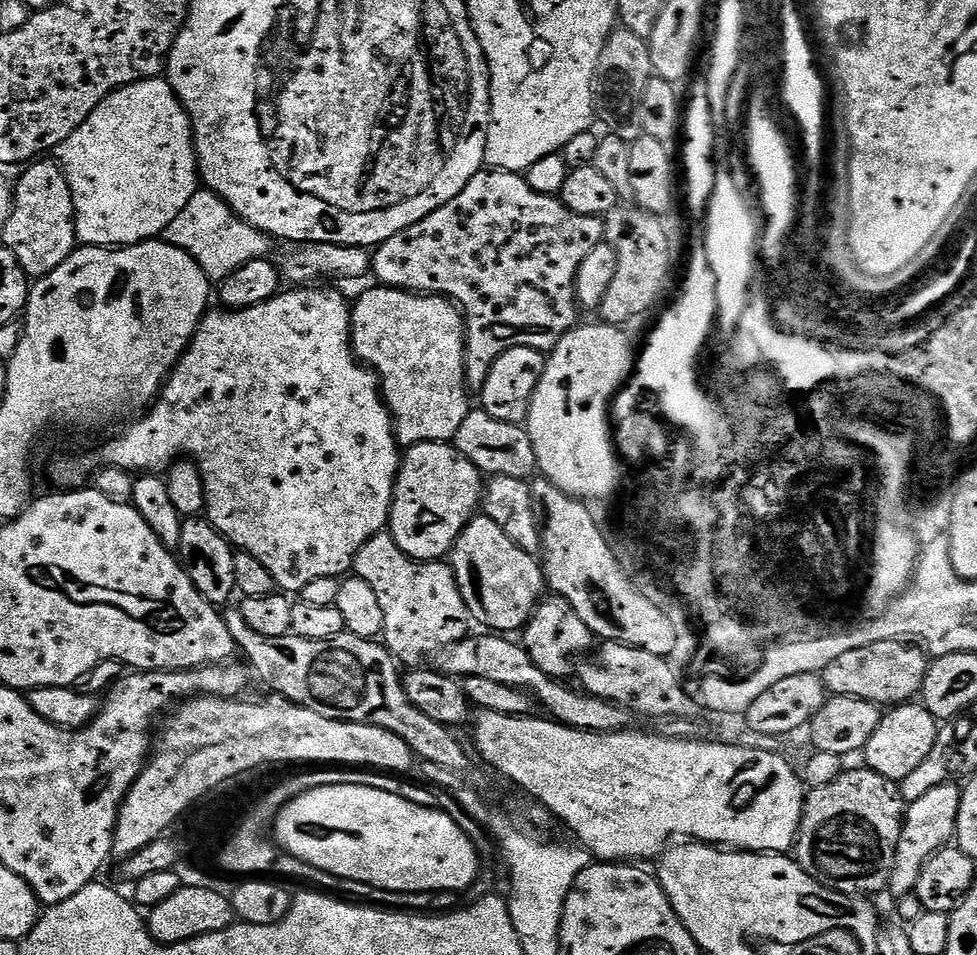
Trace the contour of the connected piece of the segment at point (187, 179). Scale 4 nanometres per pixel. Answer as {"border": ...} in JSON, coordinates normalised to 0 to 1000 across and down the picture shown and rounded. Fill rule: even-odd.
{"border":[[[168,82],[143,84],[139,88],[130,88],[129,91],[122,92],[120,96],[112,98],[98,112],[96,119],[92,119],[92,124],[88,124],[88,128],[84,128],[84,132],[80,132],[80,136],[76,136],[72,145],[68,145],[68,149],[63,149],[55,156],[55,166],[68,182],[68,191],[74,200],[74,210],[78,221],[78,250],[86,258],[126,260],[132,255],[144,255],[146,251],[161,250],[170,241],[170,237],[174,237],[174,232],[178,232],[178,228],[182,228],[182,224],[190,220],[190,212],[194,212],[194,207],[199,207],[199,203],[203,200],[201,148],[197,145],[197,126],[184,104],[181,103],[180,96]]]}

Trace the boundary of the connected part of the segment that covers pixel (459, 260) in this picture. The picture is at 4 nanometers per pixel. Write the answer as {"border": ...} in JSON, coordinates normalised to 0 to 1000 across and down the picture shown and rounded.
{"border":[[[492,178],[456,216],[444,220],[432,232],[403,245],[394,255],[388,257],[381,264],[381,285],[386,289],[388,296],[395,302],[409,302],[414,306],[428,306],[431,308],[441,308],[453,310],[463,315],[471,324],[475,333],[475,346],[477,349],[477,359],[475,362],[475,393],[480,412],[490,413],[493,404],[497,404],[497,392],[502,392],[502,383],[518,366],[526,366],[530,362],[542,362],[547,366],[561,371],[569,363],[569,360],[581,348],[591,342],[593,333],[596,330],[595,324],[590,316],[590,305],[588,295],[592,287],[592,279],[600,271],[600,266],[608,262],[618,251],[618,231],[612,226],[601,226],[600,224],[588,224],[573,210],[572,205],[560,205],[551,203],[540,194],[539,187],[531,180],[510,180],[507,178]]]}

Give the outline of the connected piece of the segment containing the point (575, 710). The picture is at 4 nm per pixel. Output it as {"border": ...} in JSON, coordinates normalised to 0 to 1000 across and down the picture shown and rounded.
{"border":[[[480,664],[468,674],[462,674],[446,684],[445,703],[464,710],[502,710],[505,714],[514,714],[514,718],[532,720],[546,730],[550,738],[557,737],[558,743],[561,745],[558,747],[564,753],[584,762],[595,762],[601,766],[634,766],[644,761],[645,750],[639,742],[622,737],[610,729],[595,727],[589,719],[580,720],[580,715],[555,706],[555,702],[547,697],[542,685],[529,671],[528,674],[524,671],[527,669],[516,664],[491,665],[495,666]]]}

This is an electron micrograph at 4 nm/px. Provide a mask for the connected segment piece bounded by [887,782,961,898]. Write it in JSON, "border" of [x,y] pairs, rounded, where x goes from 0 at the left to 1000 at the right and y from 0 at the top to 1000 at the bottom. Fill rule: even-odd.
{"border":[[[974,819],[962,821],[960,824],[954,825],[952,831],[944,831],[944,836],[940,836],[940,840],[928,843],[923,873],[919,877],[919,890],[915,896],[915,911],[911,915],[911,924],[908,929],[910,935],[914,934],[914,939],[920,940],[934,937],[940,919],[944,915],[944,907],[948,907],[948,903],[952,903],[952,898],[957,892],[961,892],[962,889],[969,888],[975,883],[984,830],[984,826],[982,824],[977,825],[976,821]]]}

